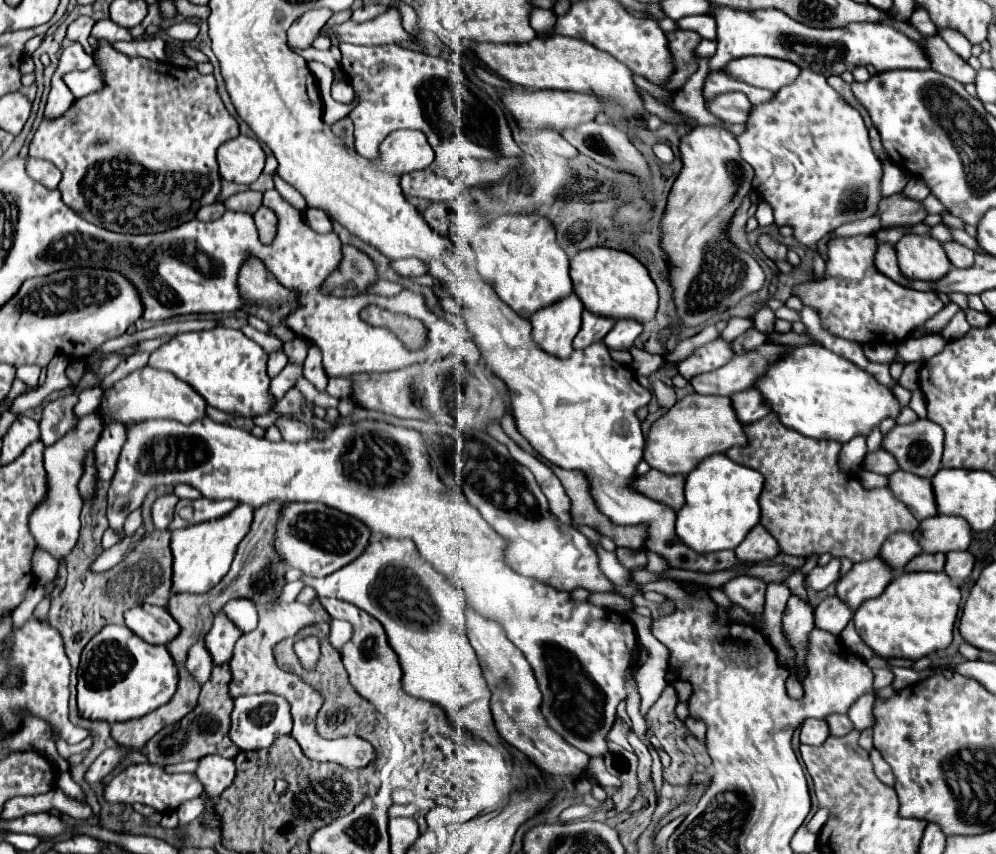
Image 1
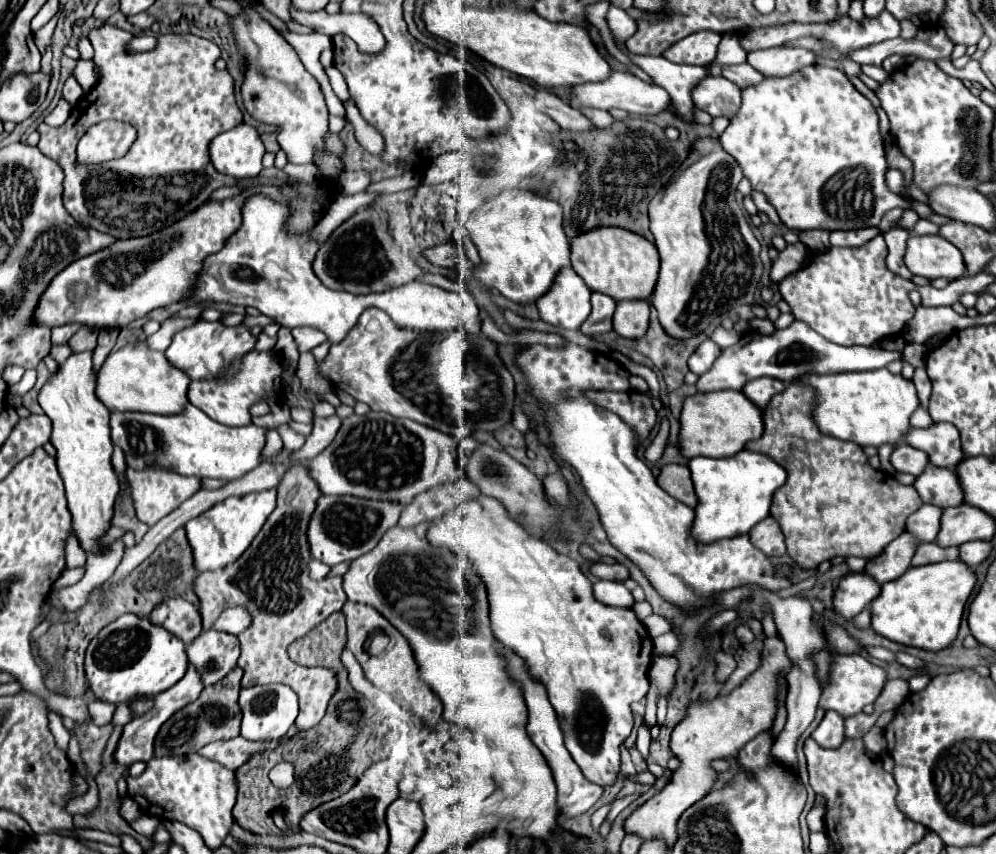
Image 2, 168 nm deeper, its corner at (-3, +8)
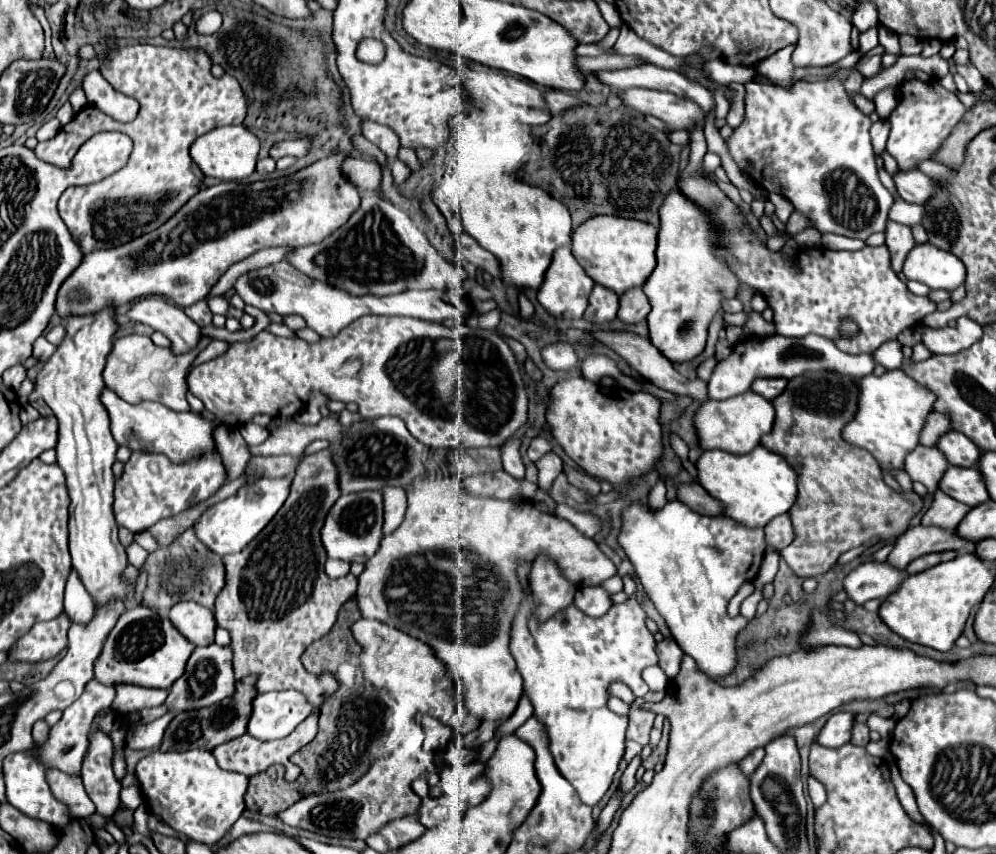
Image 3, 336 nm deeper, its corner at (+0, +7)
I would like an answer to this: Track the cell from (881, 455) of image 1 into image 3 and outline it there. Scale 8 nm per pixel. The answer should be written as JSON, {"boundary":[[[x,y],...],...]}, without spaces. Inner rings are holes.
{"boundary":[[[917,445],[917,449],[913,449],[909,457],[905,457],[905,473],[913,481],[921,481],[931,493],[937,489],[937,483],[943,477],[945,469],[947,461],[935,447]]]}

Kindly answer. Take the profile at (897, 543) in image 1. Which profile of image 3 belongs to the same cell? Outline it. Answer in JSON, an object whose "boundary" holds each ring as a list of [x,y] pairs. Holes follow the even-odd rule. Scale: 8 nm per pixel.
{"boundary":[[[937,491],[931,499],[929,509],[921,517],[921,525],[937,525],[941,529],[955,529],[969,509],[971,509],[969,505],[963,505],[951,499],[949,495]]]}

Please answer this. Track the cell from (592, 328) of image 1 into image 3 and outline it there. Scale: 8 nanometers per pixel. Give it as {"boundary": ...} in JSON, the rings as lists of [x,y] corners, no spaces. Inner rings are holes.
{"boundary":[[[595,285],[591,291],[591,297],[589,297],[589,307],[585,311],[585,319],[595,325],[609,323],[617,315],[617,307],[619,307],[617,303],[619,303],[619,297],[613,291],[609,291],[601,285]]]}

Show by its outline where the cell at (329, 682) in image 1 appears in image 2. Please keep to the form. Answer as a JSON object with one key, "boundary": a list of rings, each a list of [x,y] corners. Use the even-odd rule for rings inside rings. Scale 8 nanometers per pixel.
{"boundary":[[[334,612],[328,620],[324,620],[318,628],[314,628],[308,636],[296,640],[288,648],[288,654],[296,664],[316,666],[316,654],[318,654],[318,666],[326,666],[336,672],[338,690],[332,696],[328,710],[336,712],[336,708],[338,708],[338,712],[342,712],[342,714],[330,714],[326,710],[326,716],[320,720],[320,724],[316,728],[300,732],[298,736],[294,736],[292,740],[282,744],[278,750],[268,752],[268,760],[264,760],[264,756],[260,754],[236,770],[238,802],[234,806],[234,820],[244,830],[250,830],[254,834],[280,834],[280,830],[272,822],[272,814],[276,810],[280,810],[284,814],[284,820],[292,830],[300,830],[298,824],[300,824],[300,816],[304,816],[304,812],[308,812],[328,800],[334,800],[336,796],[348,792],[348,788],[352,788],[356,784],[360,760],[362,760],[362,772],[364,772],[364,768],[368,768],[368,764],[374,764],[376,760],[382,760],[386,756],[390,746],[388,746],[388,738],[384,738],[380,734],[382,728],[378,724],[374,704],[364,698],[364,708],[362,708],[362,694],[356,692],[348,684],[348,672],[340,660],[344,644],[346,644],[346,618],[342,612]],[[278,762],[292,762],[296,768],[296,782],[286,790],[276,788],[268,780],[268,772]]]}

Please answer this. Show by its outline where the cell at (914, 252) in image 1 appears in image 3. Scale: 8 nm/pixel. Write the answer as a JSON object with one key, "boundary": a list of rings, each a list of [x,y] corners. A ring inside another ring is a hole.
{"boundary":[[[915,245],[905,263],[903,273],[907,279],[929,285],[931,289],[953,291],[965,281],[965,265],[957,255],[937,249],[935,245]]]}

